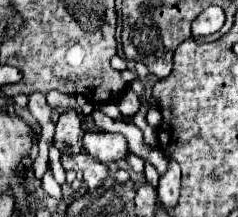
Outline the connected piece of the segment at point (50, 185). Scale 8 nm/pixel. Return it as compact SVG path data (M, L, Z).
M48 163L48 170L46 170L46 174L44 174L42 178L42 187L48 195L56 199L63 198L61 186L56 182L53 177L50 163Z

